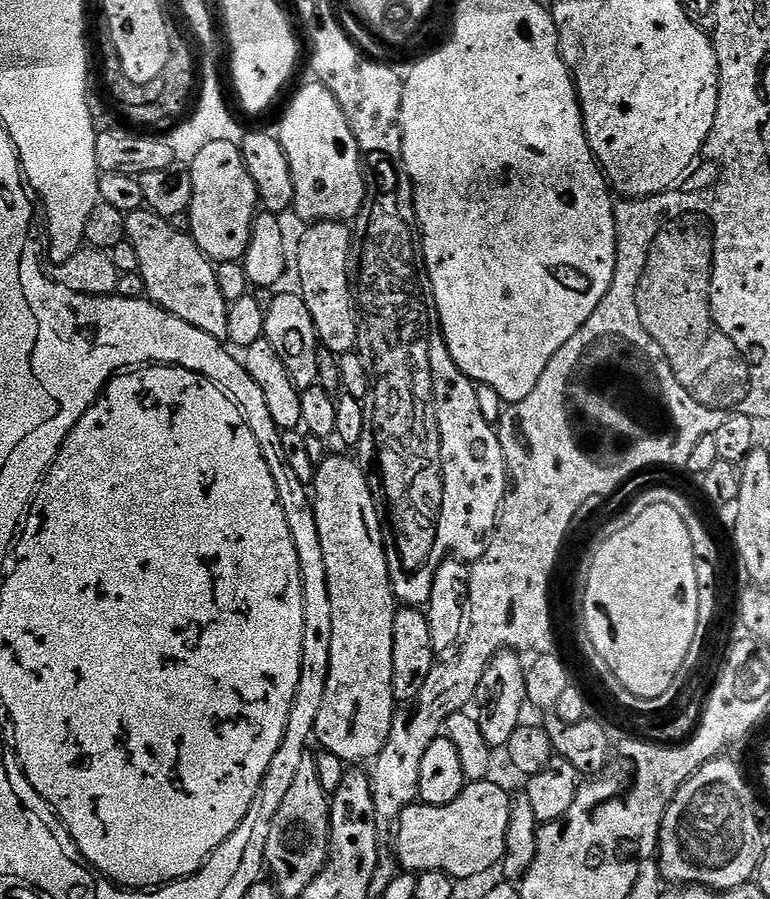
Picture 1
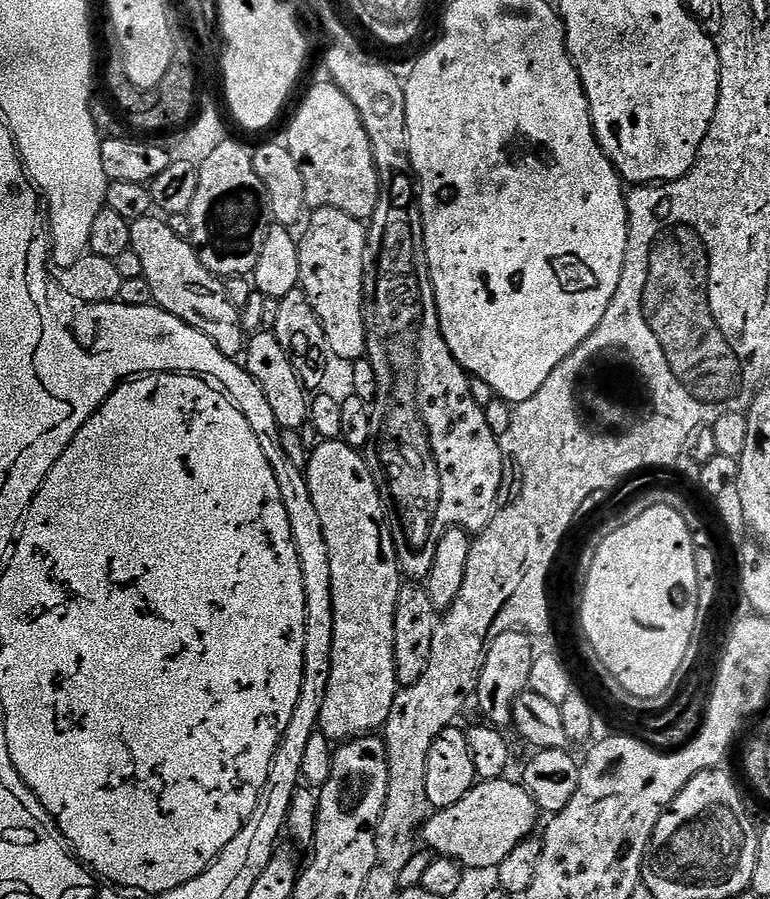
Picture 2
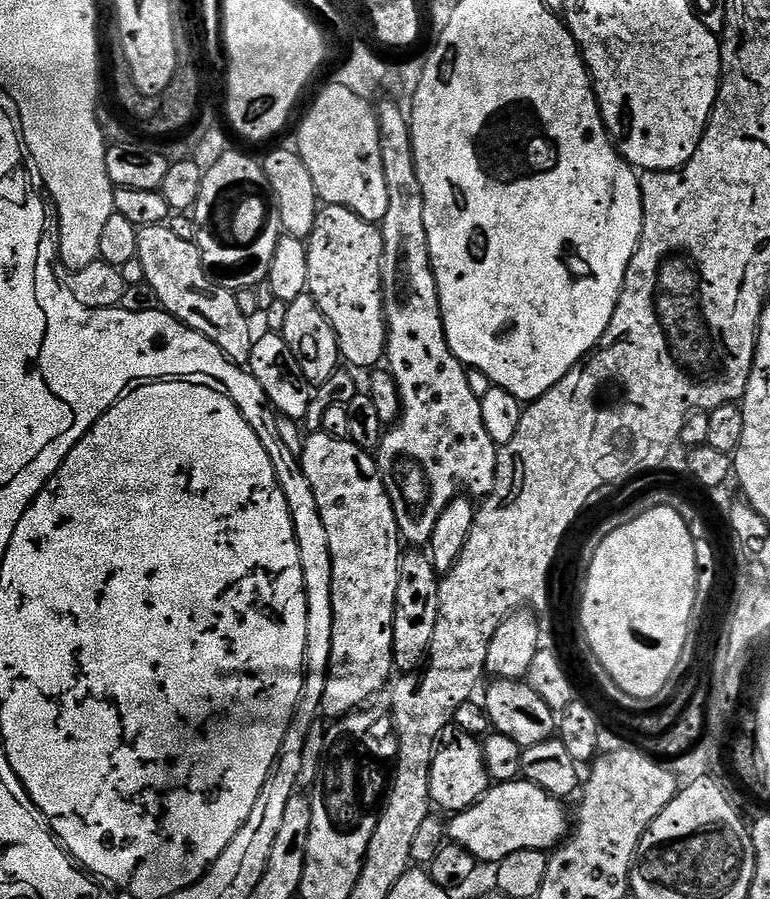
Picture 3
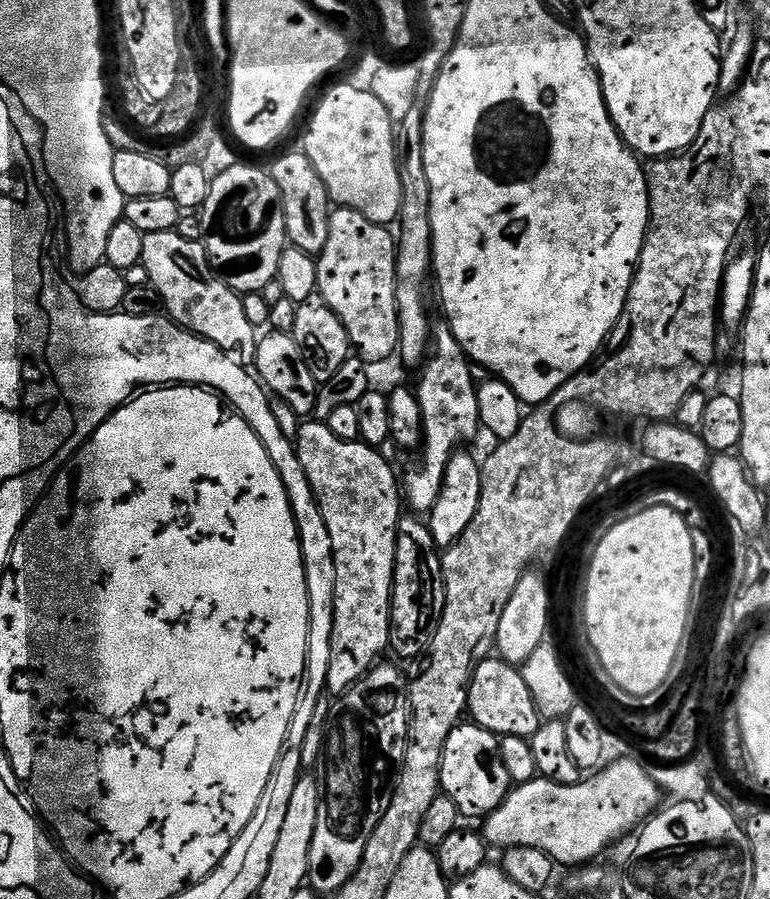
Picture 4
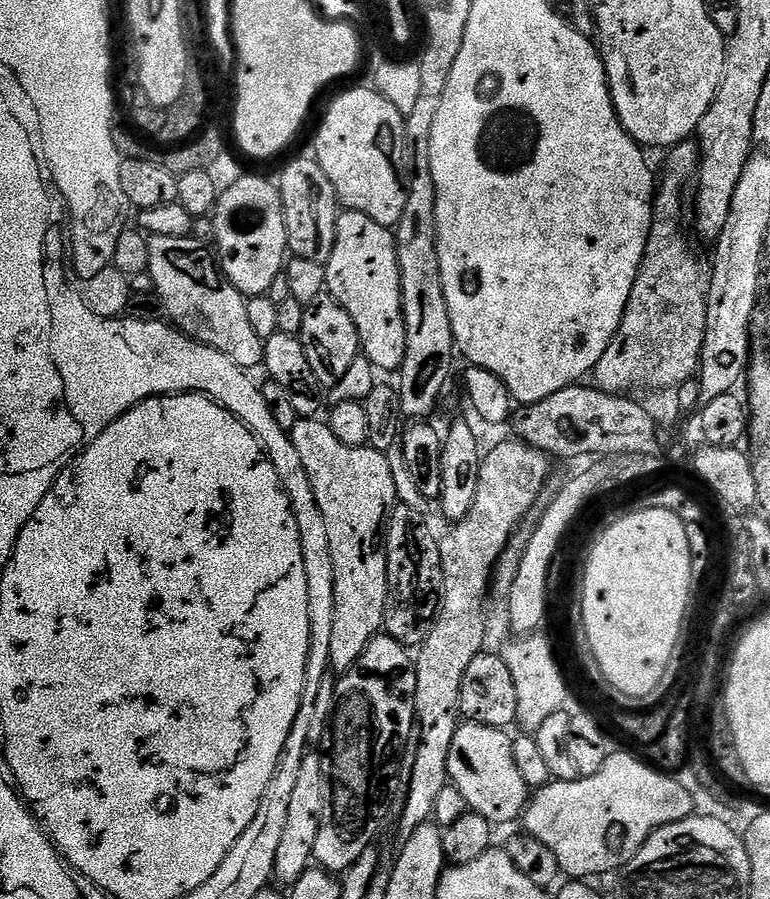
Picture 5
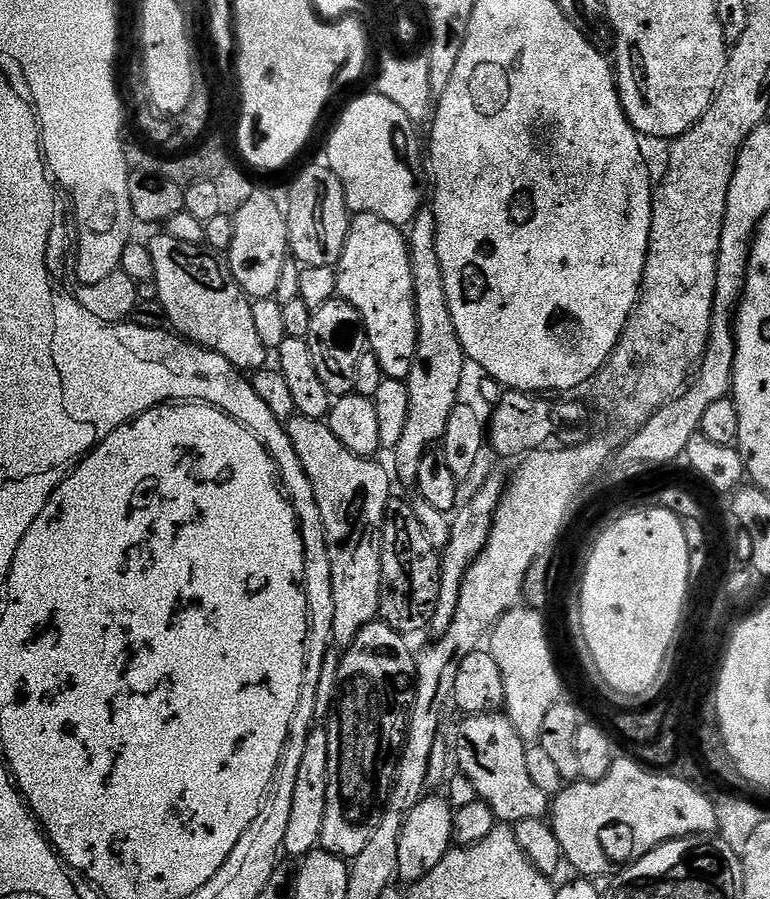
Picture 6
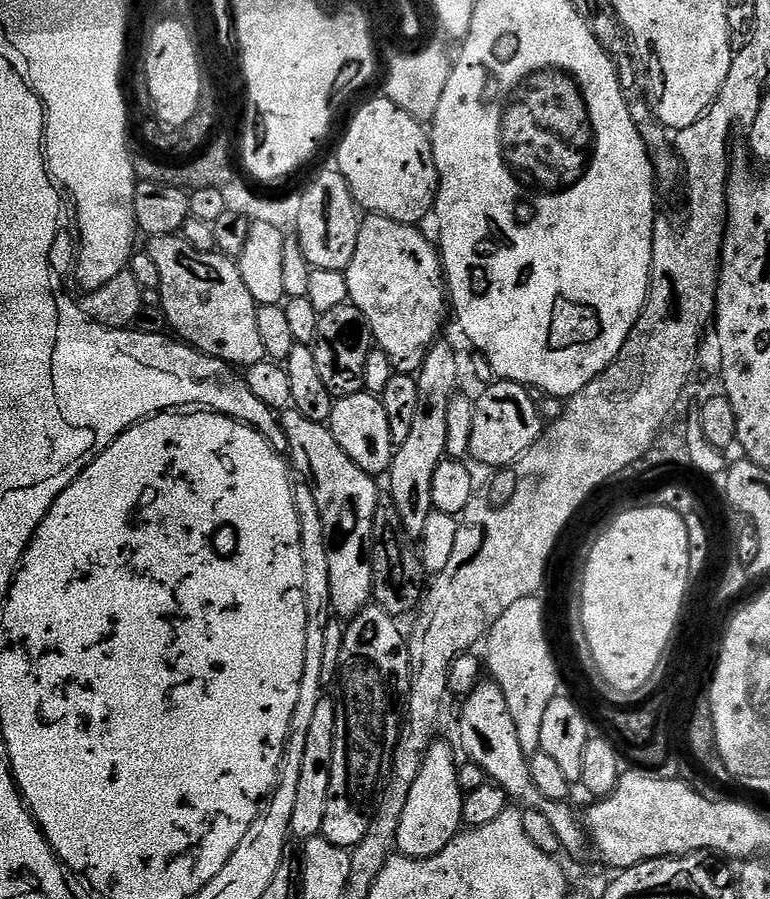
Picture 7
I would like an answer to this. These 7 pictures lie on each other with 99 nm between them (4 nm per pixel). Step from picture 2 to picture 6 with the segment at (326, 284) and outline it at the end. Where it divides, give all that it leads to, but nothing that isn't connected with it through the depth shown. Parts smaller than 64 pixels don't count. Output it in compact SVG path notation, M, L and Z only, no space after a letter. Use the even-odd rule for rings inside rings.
M355 213L348 226L342 258L334 267L339 299L350 302L350 306L362 314L368 347L378 358L385 377L407 381L418 342L414 274L407 235L397 225L380 220L378 214Z

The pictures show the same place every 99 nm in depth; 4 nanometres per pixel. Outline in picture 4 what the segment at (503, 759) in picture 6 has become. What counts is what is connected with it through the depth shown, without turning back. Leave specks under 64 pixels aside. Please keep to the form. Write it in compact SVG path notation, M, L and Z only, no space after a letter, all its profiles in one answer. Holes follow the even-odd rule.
M461 722L446 738L446 746L442 754L442 770L440 786L443 795L454 798L454 806L458 806L461 817L479 821L487 818L512 791L514 785L510 774L506 774L506 766L500 753L500 736L488 732L473 722Z

